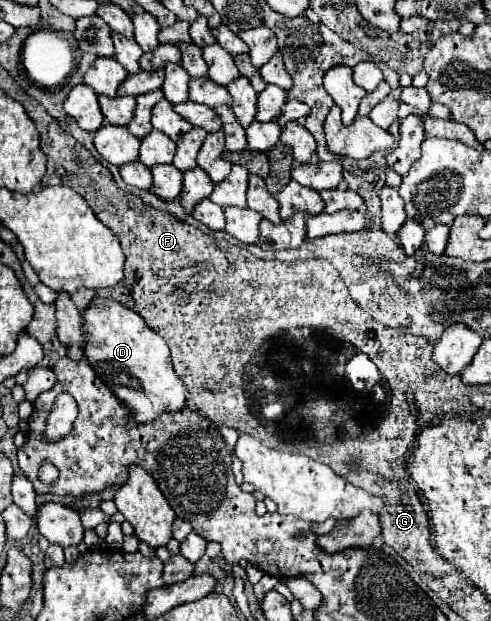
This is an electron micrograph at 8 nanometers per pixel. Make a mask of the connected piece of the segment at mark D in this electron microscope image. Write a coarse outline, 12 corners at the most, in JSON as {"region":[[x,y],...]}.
{"region":[[95,296],[91,368],[139,422],[185,408],[169,348],[137,312]]}

